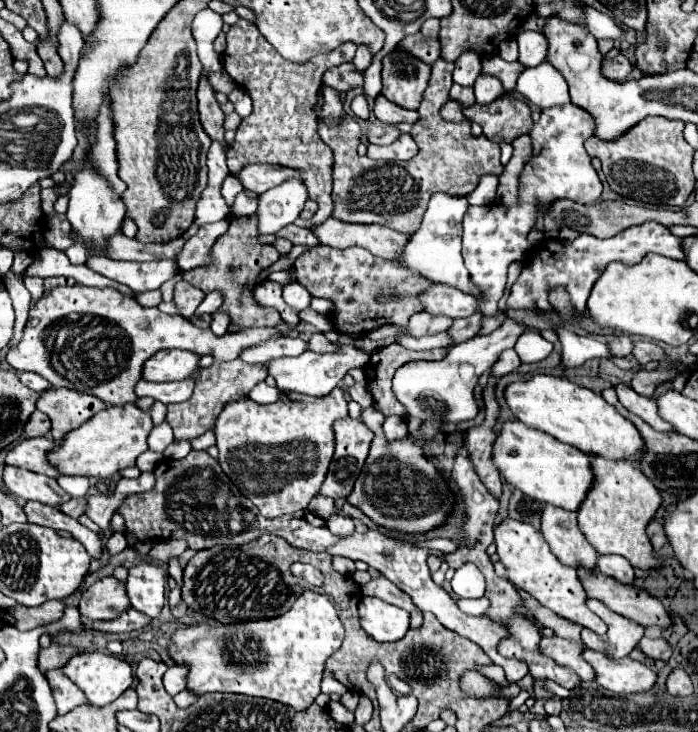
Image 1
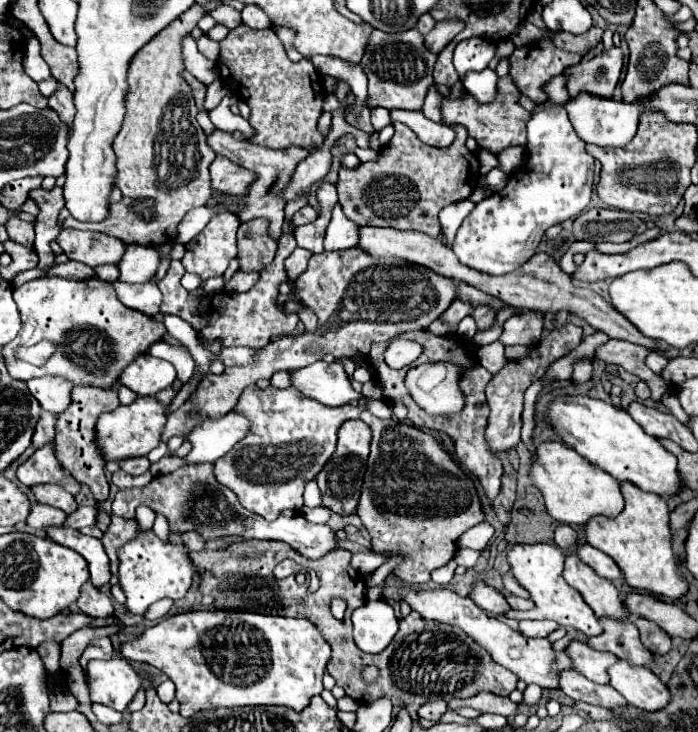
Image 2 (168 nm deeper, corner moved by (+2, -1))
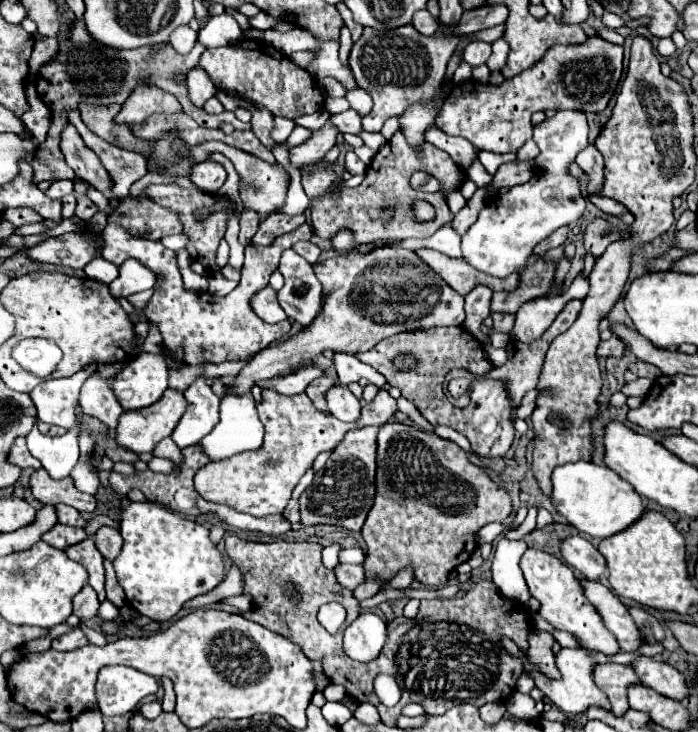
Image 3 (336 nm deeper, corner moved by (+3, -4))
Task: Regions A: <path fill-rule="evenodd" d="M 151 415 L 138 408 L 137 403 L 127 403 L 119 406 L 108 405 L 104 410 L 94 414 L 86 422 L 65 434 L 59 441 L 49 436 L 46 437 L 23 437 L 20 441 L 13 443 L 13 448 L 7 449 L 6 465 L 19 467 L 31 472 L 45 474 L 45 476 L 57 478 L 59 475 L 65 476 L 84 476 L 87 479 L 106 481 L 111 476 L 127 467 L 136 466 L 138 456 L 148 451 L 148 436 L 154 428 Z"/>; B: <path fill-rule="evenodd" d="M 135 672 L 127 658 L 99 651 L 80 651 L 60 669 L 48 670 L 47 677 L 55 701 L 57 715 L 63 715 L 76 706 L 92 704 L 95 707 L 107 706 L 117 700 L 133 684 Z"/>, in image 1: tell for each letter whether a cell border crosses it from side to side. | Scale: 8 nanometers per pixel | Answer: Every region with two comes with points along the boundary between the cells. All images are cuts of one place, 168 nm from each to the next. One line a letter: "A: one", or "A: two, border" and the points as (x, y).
A: two, border (56, 441), (45, 453), (45, 457), (60, 474)
B: two, border (59, 669), (82, 691), (88, 702)

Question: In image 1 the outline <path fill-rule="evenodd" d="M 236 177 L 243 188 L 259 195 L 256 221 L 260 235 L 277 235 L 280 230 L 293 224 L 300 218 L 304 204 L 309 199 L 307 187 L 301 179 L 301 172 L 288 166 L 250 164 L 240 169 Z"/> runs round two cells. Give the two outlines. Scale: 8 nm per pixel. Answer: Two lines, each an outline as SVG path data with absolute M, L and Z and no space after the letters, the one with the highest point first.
M250 164L240 169L236 177L243 188L255 192L256 195L261 195L270 188L280 186L287 179L302 180L299 170L272 164Z
M296 178L270 188L259 195L256 221L258 234L277 235L280 230L300 218L304 204L309 199L307 187Z

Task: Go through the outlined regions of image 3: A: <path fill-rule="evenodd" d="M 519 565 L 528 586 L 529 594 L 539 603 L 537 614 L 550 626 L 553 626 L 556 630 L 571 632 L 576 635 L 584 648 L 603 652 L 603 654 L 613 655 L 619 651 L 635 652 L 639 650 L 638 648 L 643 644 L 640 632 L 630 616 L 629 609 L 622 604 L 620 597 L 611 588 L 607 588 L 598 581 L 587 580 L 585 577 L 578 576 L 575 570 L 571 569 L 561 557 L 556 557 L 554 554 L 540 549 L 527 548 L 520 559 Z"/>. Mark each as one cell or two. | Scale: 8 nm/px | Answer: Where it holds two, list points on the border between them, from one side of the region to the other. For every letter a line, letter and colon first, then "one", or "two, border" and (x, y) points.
A: two, border (580, 577), (578, 582), (583, 596), (615, 638), (620, 650)

